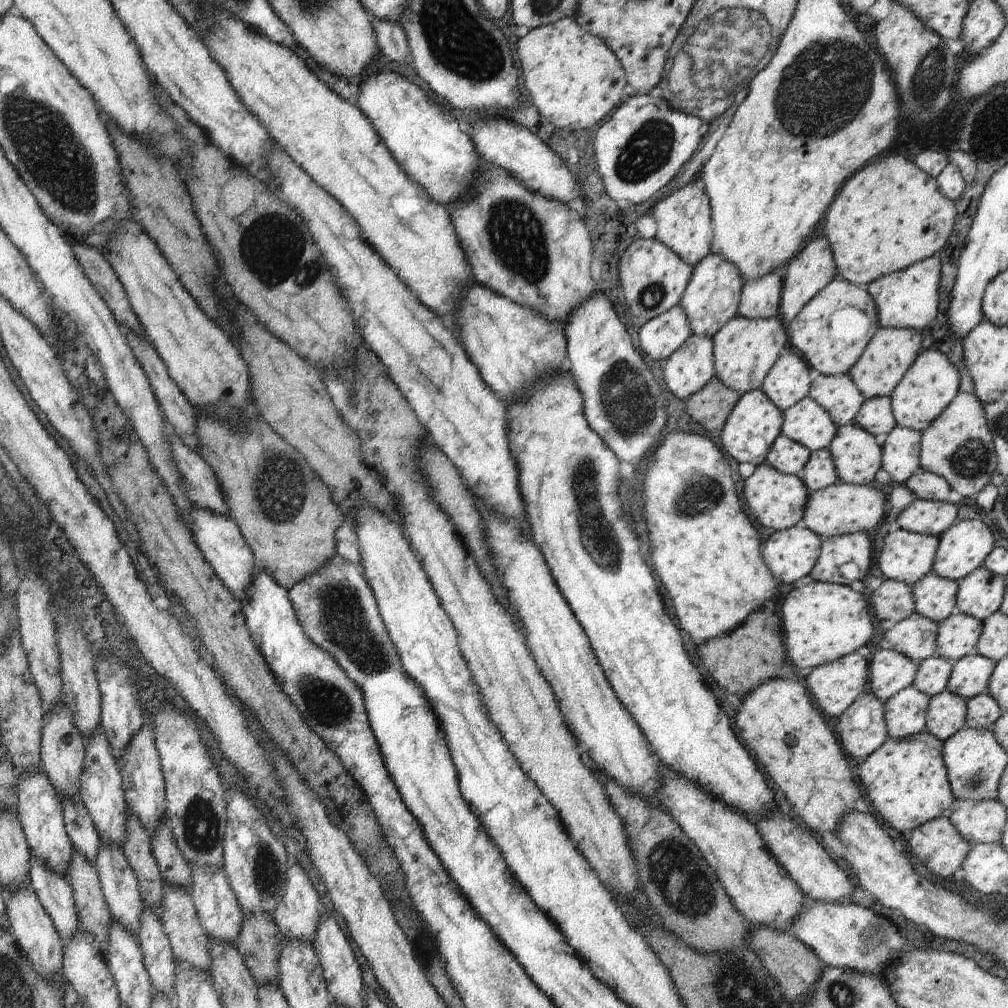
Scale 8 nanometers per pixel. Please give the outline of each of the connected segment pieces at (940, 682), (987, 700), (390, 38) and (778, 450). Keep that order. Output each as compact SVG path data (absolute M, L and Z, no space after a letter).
M934 654L918 664L912 686L929 697L939 695L947 690L952 667L952 662Z
M987 692L966 701L966 722L973 729L990 729L1004 711Z
M373 16L371 25L377 34L377 46L390 60L410 60L407 36L398 22Z
M780 433L768 451L765 463L785 475L800 477L811 450Z

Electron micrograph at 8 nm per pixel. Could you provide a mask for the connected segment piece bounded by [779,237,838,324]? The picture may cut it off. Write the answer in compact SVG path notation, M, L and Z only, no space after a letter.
M823 237L810 240L801 252L792 257L786 268L786 276L783 276L779 318L785 324L791 323L808 301L812 300L812 297L816 296L836 276L838 276L837 266L828 239Z

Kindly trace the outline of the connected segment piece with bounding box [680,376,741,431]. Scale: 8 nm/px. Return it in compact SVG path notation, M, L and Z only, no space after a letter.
M712 377L696 394L693 394L687 402L682 402L684 410L690 414L698 424L702 424L706 430L722 430L732 409L741 397L739 392L728 388L718 377Z

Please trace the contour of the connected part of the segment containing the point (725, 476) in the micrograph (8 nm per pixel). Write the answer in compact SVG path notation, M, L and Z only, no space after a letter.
M680 430L670 431L662 439L662 442L652 450L652 460L648 462L648 472L646 472L646 478L640 486L639 500L641 506L641 517L645 521L642 525L646 525L647 533L642 537L647 541L648 553L647 558L651 560L652 568L656 568L656 574L658 574L658 580L662 582L662 586L666 588L668 596L672 601L674 607L674 616L680 624L680 628L689 632L691 636L696 638L696 642L700 643L700 640L708 640L713 636L722 635L725 632L731 631L734 627L737 627L752 611L758 610L762 606L768 606L773 601L776 595L776 586L778 580L770 572L768 566L764 562L761 555L762 543L756 528L752 525L752 522L748 519L748 516L742 510L742 504L738 500L736 495L736 484L732 479L732 470L728 461L725 459L725 454L722 454L720 449L716 445L712 444L708 438L700 434L693 434L686 432L680 432Z

